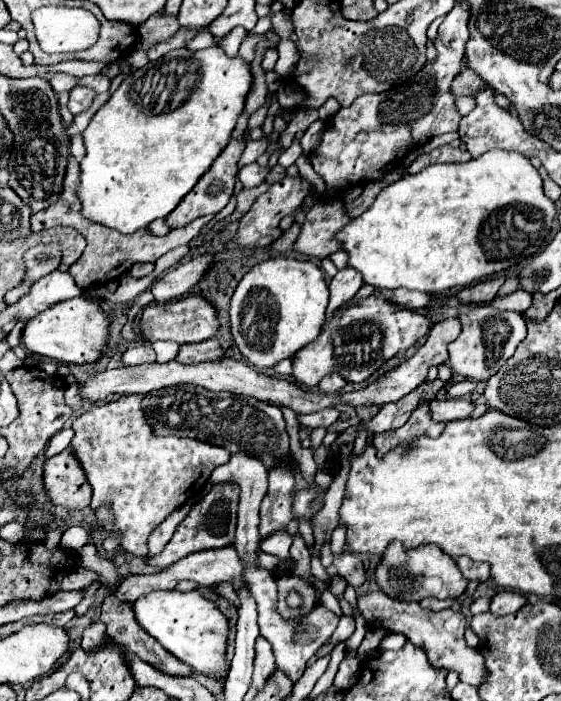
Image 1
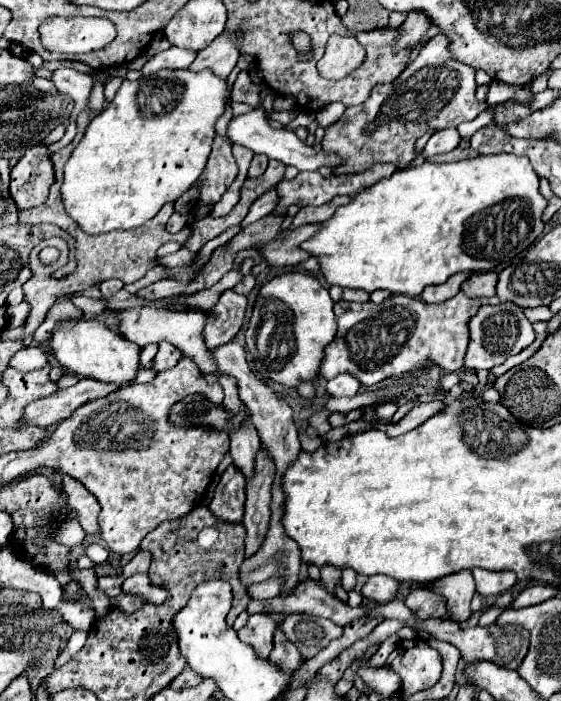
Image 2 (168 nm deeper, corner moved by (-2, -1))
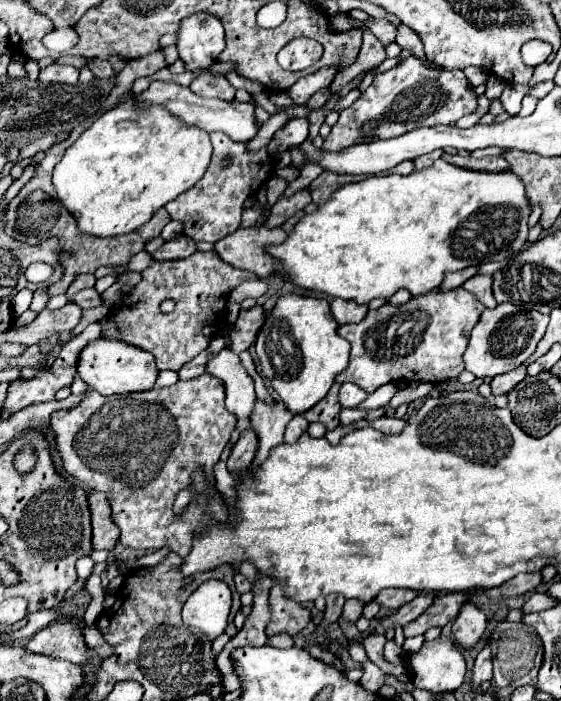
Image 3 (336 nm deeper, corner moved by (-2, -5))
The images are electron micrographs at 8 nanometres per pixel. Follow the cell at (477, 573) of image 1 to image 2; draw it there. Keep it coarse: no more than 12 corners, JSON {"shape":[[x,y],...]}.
{"shape":[[473,568],[477,592],[497,596],[515,586],[513,572]]}

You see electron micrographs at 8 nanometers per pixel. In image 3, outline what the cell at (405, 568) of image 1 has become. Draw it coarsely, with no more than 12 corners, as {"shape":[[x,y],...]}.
{"shape":[[465,602],[453,622],[453,638],[465,650],[481,640],[485,614]]}

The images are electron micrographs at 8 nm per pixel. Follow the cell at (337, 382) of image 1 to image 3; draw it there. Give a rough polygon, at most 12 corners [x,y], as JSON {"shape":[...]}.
{"shape":[[345,382],[339,390],[343,408],[357,408],[369,394]]}

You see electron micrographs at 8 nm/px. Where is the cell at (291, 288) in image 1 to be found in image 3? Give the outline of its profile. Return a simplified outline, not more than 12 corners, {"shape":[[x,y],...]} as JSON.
{"shape":[[279,298],[257,334],[291,414],[349,364],[327,300]]}

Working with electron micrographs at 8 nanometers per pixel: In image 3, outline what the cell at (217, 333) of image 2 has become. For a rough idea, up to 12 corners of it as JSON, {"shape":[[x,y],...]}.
{"shape":[[261,306],[243,310],[229,332],[233,352],[255,344],[263,328]]}

